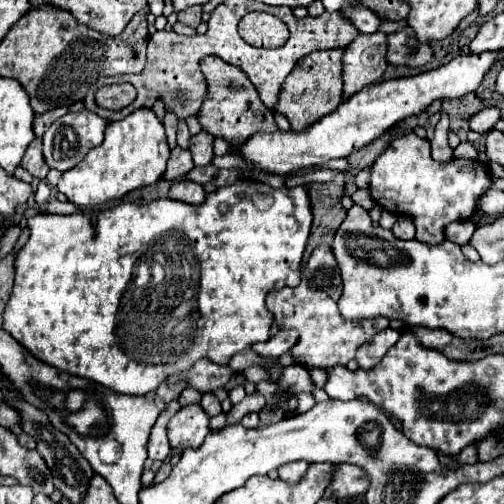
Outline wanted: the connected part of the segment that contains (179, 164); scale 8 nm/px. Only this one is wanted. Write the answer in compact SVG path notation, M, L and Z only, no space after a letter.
M176 146L170 154L170 160L168 160L168 168L166 168L166 174L164 178L166 180L180 180L184 178L190 170L194 168L192 164L192 154L190 150L184 150L180 146Z

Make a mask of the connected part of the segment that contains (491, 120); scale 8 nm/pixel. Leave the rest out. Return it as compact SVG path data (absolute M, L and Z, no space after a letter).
M490 106L490 108L484 108L484 110L476 112L476 114L470 118L470 128L482 134L482 132L492 130L492 126L494 126L498 120L500 120L500 108Z

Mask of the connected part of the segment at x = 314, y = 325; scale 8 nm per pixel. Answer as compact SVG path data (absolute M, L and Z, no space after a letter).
M326 244L318 246L312 252L306 268L302 270L302 282L296 288L282 288L278 292L268 294L266 306L272 312L276 326L280 330L298 332L298 342L292 348L294 364L304 366L306 370L312 370L312 368L330 370L338 364L346 366L354 358L356 350L364 342L368 342L368 338L374 338L378 332L388 328L390 320L386 318L344 322L336 306L338 296L340 296L340 272L338 272L330 246Z

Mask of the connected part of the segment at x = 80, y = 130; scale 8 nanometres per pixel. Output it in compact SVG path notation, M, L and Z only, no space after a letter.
M82 110L82 112L68 112L66 116L58 118L44 134L44 158L46 164L50 168L56 168L60 172L66 172L70 168L74 168L90 148L98 146L104 138L104 128L106 128L106 120L100 118L98 114L90 112L90 110Z

